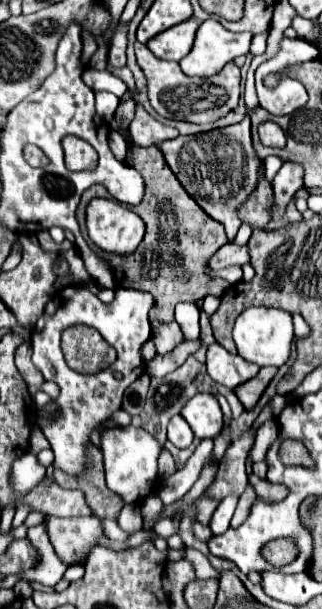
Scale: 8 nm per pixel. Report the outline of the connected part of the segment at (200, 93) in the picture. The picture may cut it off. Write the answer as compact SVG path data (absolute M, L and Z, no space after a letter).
M135 43L135 55L137 55L139 67L143 69L149 81L147 87L149 87L151 105L159 115L167 119L177 119L177 121L189 121L189 123L211 123L225 117L229 111L237 107L241 75L235 63L227 63L217 75L211 75L211 77L187 77L181 71L179 63L157 59L141 43Z

